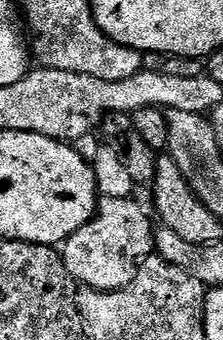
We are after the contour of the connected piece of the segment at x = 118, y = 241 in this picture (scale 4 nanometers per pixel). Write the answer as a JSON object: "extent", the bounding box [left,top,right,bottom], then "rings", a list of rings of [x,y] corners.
{"extent":[62,198,153,291],"rings":[[[101,198],[91,221],[64,240],[62,254],[69,280],[77,279],[93,291],[121,291],[131,285],[144,260],[153,254],[152,223],[134,200]]]}

